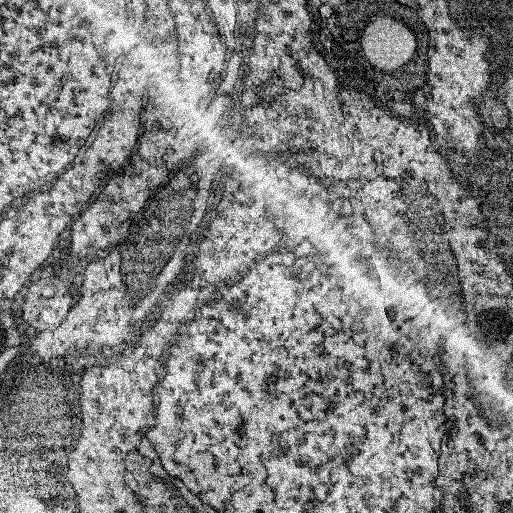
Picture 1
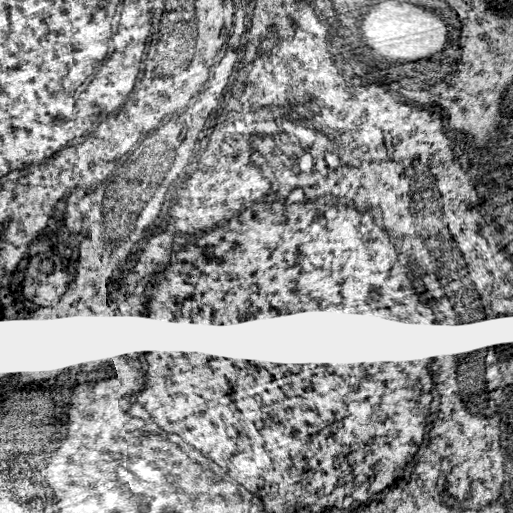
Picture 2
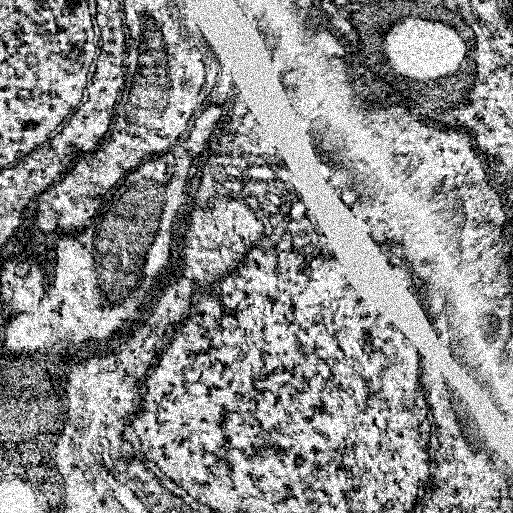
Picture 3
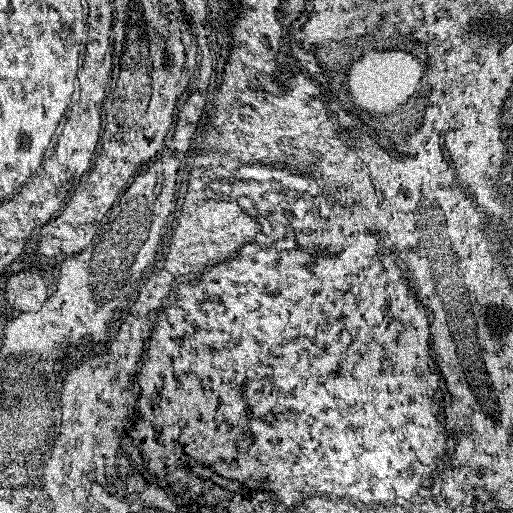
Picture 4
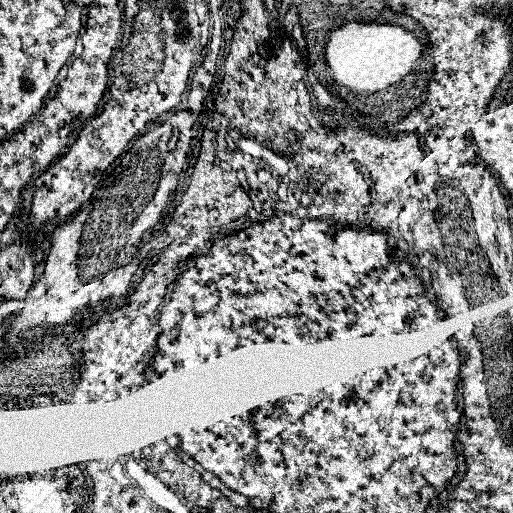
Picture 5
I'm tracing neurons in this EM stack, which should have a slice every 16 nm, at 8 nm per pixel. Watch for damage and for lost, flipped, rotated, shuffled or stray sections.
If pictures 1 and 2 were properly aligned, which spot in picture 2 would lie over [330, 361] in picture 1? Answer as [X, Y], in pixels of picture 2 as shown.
[301, 296]

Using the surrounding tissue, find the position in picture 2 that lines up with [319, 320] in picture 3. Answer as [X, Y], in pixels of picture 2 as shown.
[326, 266]

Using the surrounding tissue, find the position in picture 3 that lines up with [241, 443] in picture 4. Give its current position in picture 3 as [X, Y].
[215, 469]

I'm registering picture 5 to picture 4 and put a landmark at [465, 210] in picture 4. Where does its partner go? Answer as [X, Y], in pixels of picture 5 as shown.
[492, 192]

